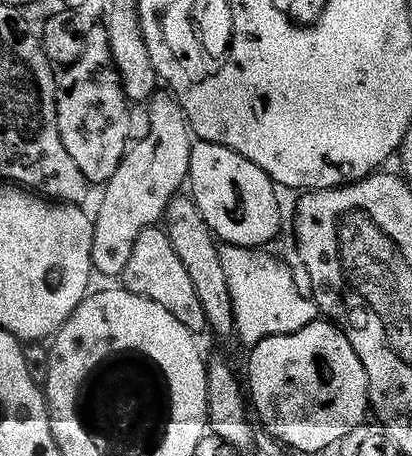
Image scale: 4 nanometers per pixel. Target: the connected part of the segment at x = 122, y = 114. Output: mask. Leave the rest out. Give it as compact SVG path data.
M105 24L87 28L86 50L75 65L57 78L58 130L68 155L86 176L91 186L102 187L116 175L128 152L128 115L130 105L118 70L114 68L112 47Z

